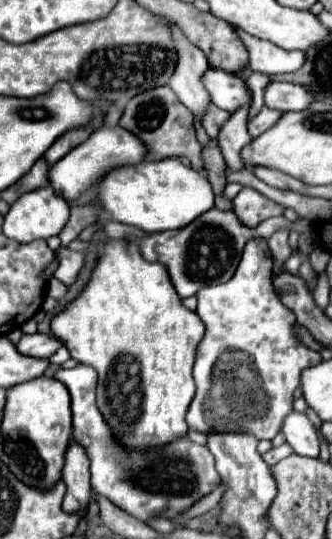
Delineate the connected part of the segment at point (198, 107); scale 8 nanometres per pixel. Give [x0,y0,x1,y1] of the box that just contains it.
[168,25,210,119]

